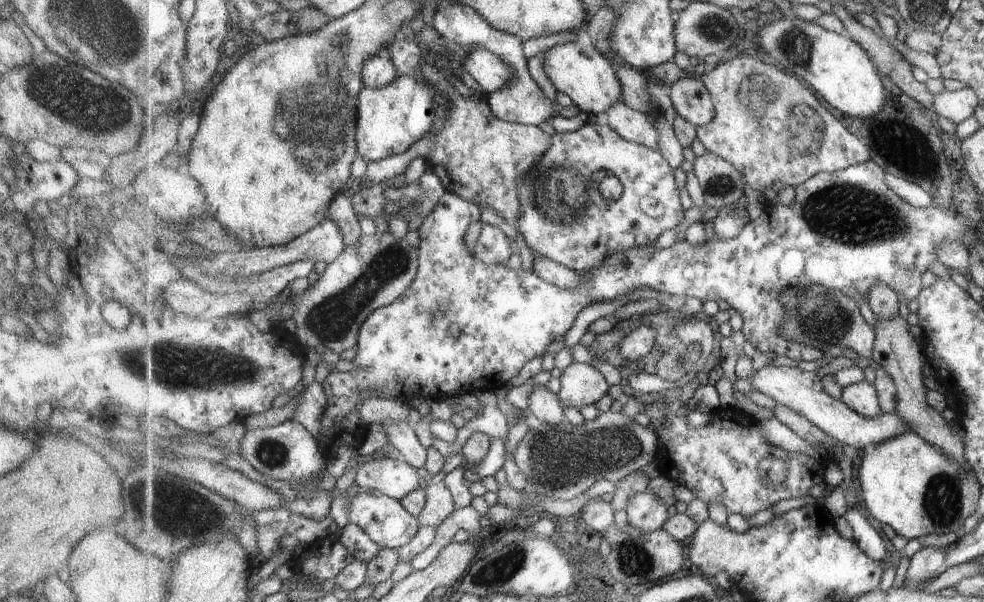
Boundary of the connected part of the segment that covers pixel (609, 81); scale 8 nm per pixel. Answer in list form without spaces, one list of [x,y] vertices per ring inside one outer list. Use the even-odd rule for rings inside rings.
[[[577,42],[555,45],[544,52],[545,68],[559,91],[568,94],[574,104],[585,113],[605,116],[609,109],[624,100],[624,88],[617,74],[613,58],[605,56],[593,45],[582,46]]]

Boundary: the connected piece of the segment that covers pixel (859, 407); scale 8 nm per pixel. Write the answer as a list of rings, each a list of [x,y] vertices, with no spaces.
[[[867,381],[853,383],[843,388],[840,399],[867,418],[879,416],[884,412],[879,393],[873,383]]]

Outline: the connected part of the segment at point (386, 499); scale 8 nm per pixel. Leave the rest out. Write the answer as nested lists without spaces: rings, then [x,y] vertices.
[[[359,490],[355,496],[350,497],[351,523],[359,525],[383,549],[397,549],[409,544],[420,531],[421,524],[418,517],[409,514],[400,500],[381,493],[371,493]]]

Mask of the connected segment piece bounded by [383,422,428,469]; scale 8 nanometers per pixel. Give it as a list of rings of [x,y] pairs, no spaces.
[[[392,422],[383,425],[389,438],[389,446],[392,446],[400,453],[400,458],[411,466],[425,468],[428,461],[428,448],[417,439],[414,424]]]

